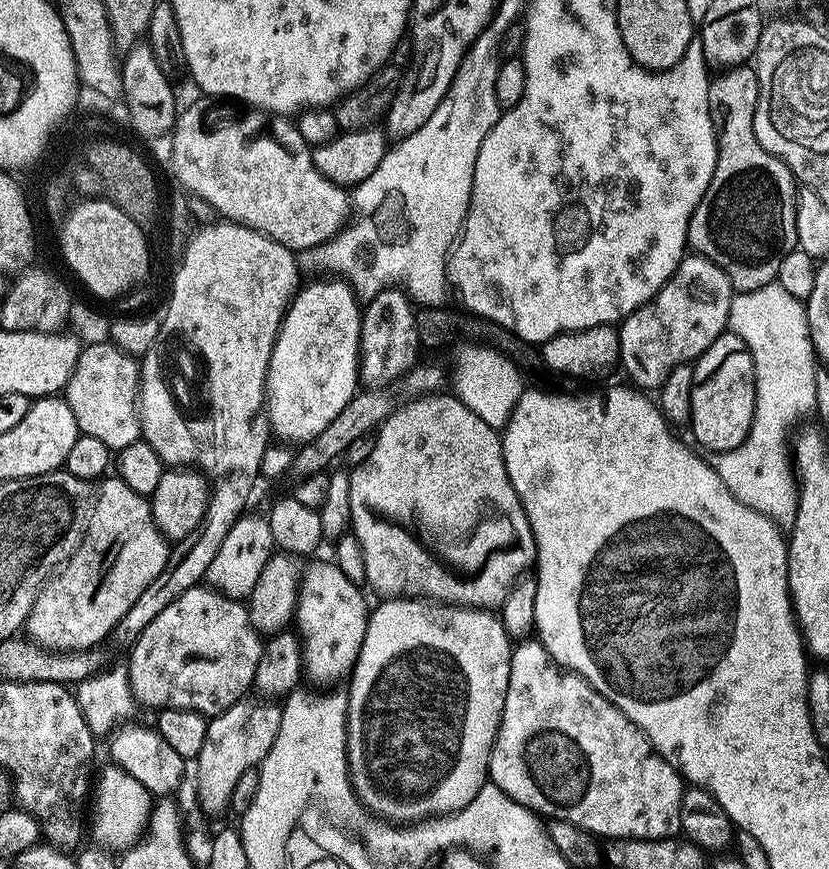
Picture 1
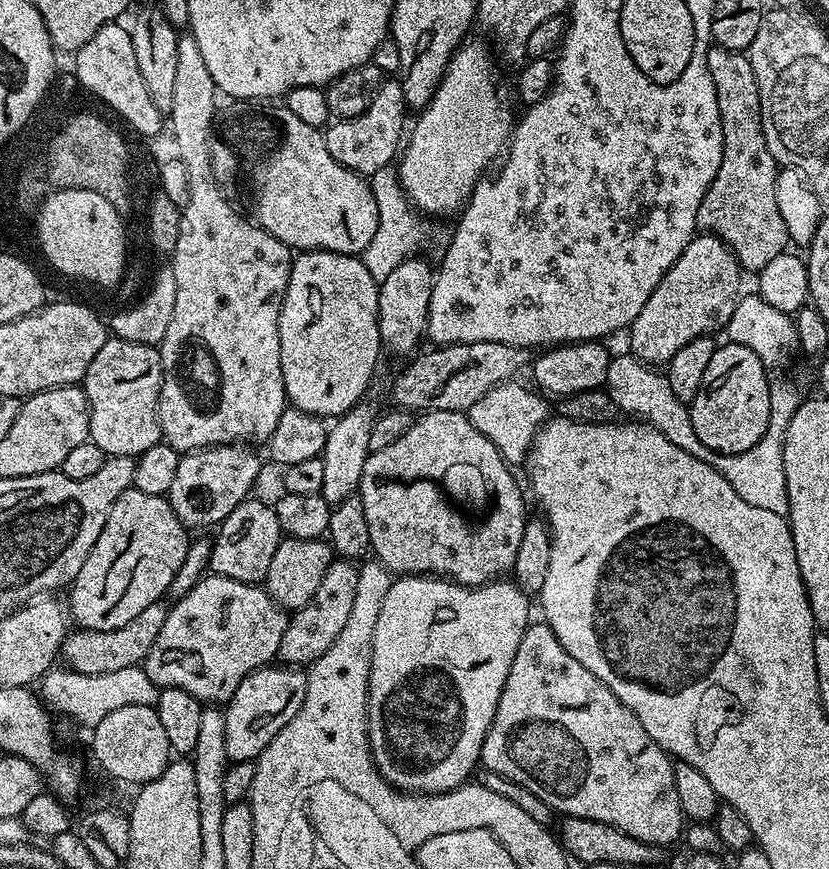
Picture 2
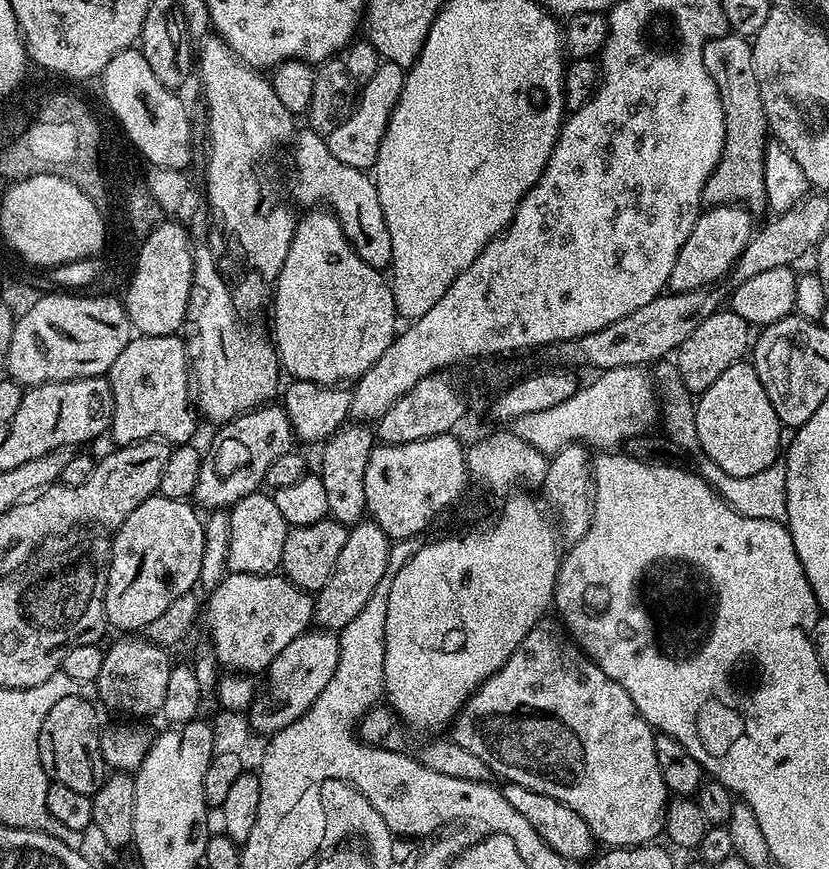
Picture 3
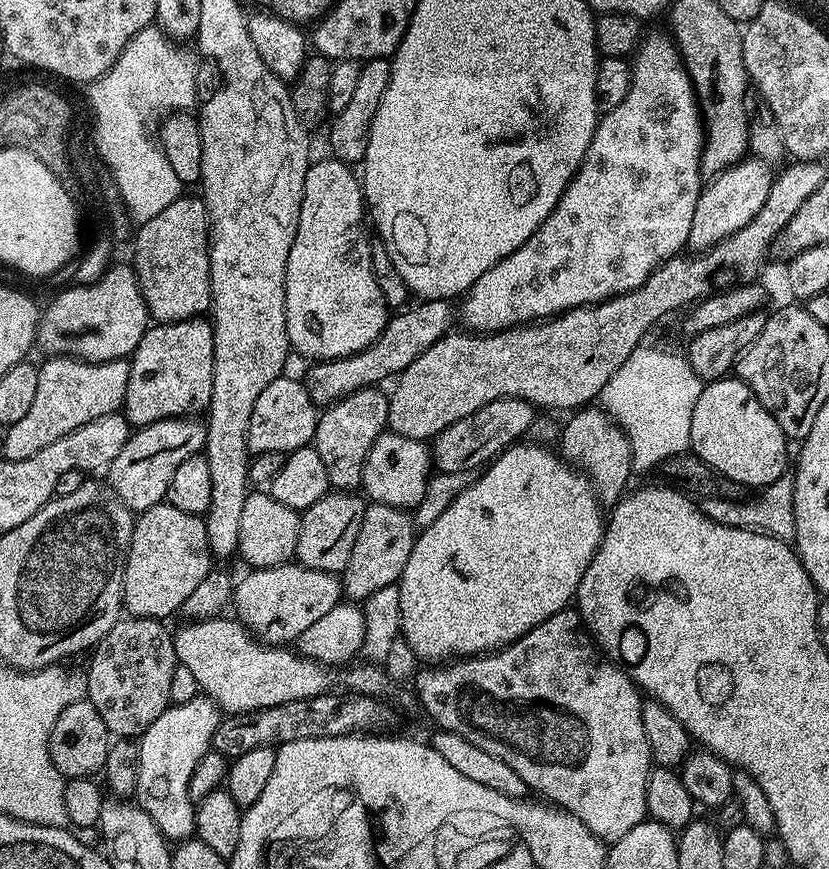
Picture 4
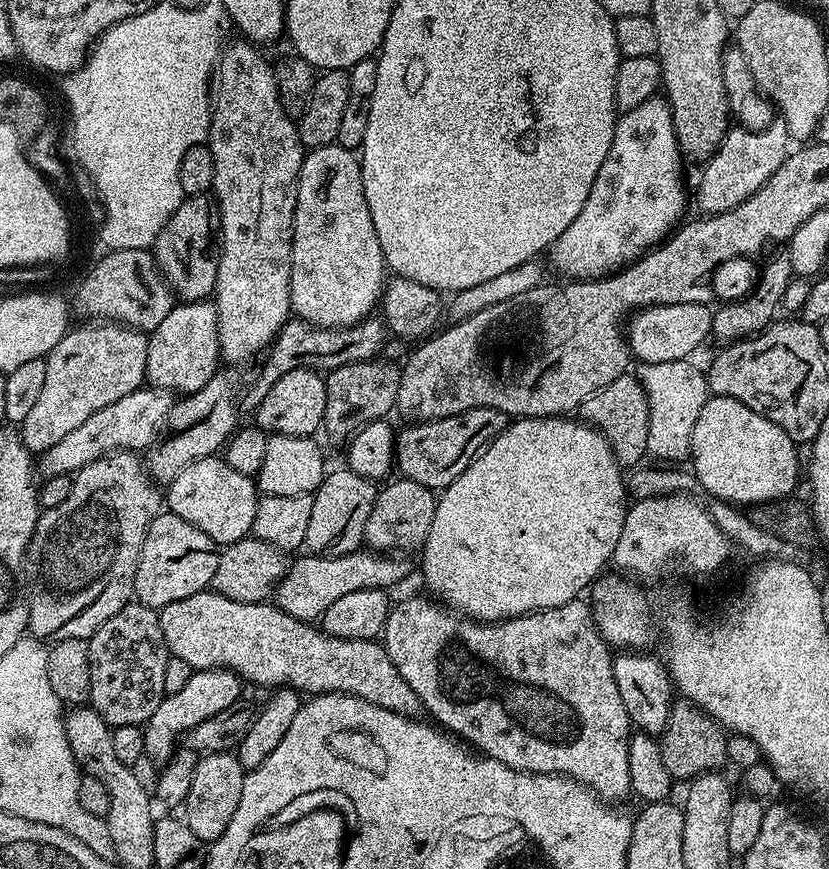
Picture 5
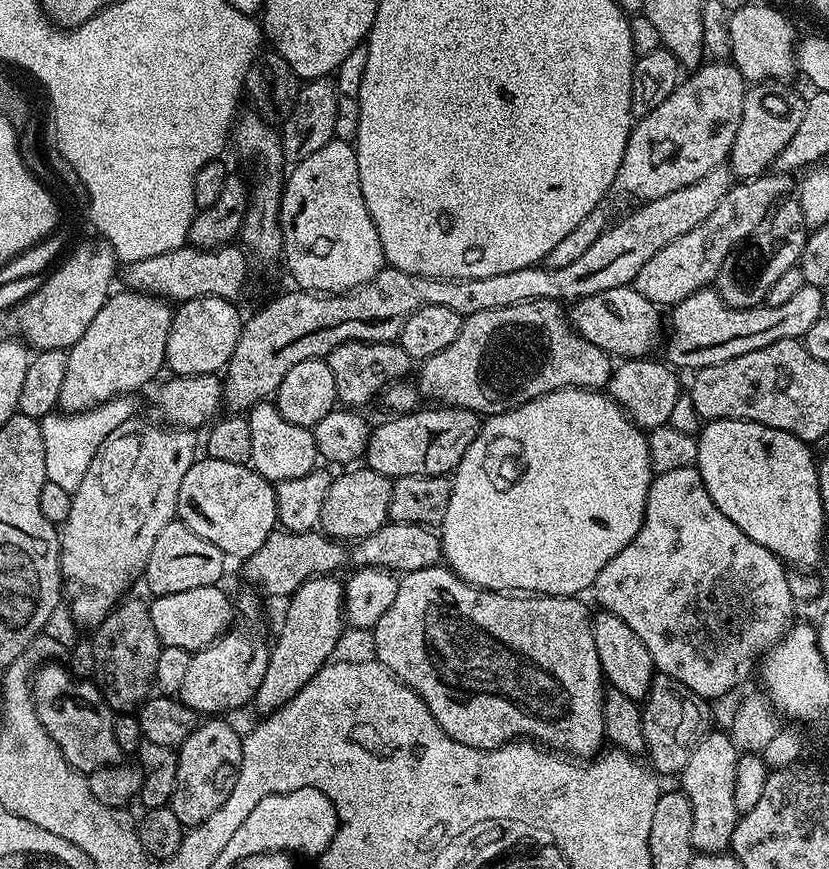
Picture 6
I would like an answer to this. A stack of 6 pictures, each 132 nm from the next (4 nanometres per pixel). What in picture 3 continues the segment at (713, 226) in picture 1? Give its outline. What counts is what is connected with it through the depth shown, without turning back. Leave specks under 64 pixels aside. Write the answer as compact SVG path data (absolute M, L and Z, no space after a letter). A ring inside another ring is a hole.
M721 34L705 42L704 61L722 98L726 138L718 166L714 166L704 187L703 203L708 206L730 204L752 214L763 213L766 208L764 156L768 153L770 129L762 106L762 90L758 90L758 78L754 74L752 45L745 37Z

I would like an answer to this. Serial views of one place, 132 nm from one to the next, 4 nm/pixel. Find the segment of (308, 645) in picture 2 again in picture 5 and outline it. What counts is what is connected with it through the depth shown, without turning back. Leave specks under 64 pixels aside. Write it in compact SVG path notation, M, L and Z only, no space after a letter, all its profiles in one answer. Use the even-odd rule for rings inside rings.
M396 478L388 483L377 491L370 518L366 518L364 544L385 554L408 554L411 548L423 549L430 534L430 522L434 522L437 493L413 480Z

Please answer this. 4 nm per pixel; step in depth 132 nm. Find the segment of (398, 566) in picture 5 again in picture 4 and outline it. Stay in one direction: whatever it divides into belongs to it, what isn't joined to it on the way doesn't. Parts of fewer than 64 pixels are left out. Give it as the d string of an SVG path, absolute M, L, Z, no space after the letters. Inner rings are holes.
M299 562L252 568L234 588L235 615L240 623L264 643L277 646L299 641L302 630L314 626L322 614L332 610L341 600L342 580L337 573L314 570Z

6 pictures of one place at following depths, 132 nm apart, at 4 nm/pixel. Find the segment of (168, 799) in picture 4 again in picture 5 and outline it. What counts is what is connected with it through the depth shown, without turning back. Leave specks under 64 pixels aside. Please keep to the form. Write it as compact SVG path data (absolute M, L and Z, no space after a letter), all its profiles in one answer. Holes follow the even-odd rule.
M202 668L193 671L190 682L178 690L178 694L165 696L164 701L154 710L154 714L143 725L144 756L152 759L156 766L162 766L172 757L178 747L178 737L190 730L190 726L198 726L206 718L226 710L226 706L234 706L241 699L242 681L235 672L228 668Z

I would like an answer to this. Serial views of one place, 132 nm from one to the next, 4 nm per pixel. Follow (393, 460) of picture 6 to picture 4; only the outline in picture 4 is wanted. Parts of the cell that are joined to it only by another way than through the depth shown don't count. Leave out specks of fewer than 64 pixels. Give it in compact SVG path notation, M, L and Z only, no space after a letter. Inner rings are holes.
M498 398L494 402L486 402L486 406L474 410L474 414L466 414L466 418L454 422L434 437L430 444L431 463L441 472L483 469L504 449L531 433L533 417L532 404L522 398Z

